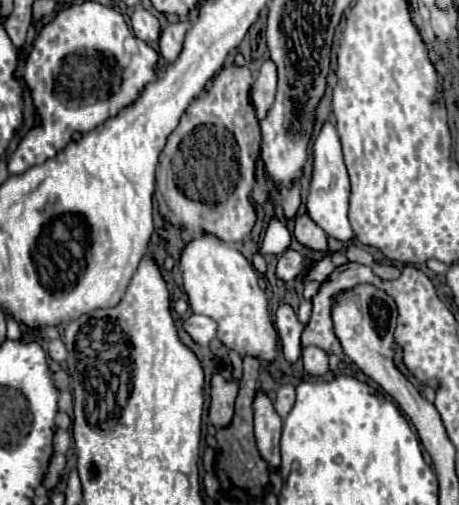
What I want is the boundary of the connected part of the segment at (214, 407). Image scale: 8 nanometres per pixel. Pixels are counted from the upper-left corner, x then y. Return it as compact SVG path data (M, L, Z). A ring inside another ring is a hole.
M215 374L213 384L211 384L209 420L217 430L227 428L231 424L235 398L237 398L237 380L227 382L221 374Z

